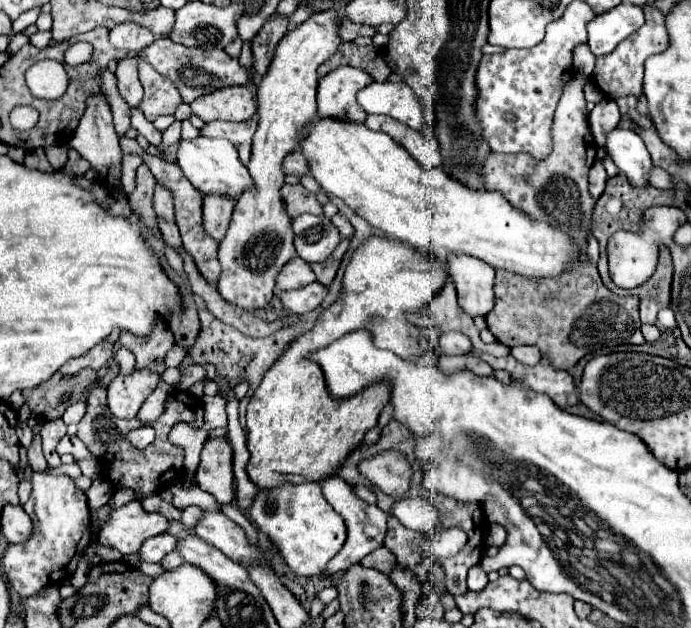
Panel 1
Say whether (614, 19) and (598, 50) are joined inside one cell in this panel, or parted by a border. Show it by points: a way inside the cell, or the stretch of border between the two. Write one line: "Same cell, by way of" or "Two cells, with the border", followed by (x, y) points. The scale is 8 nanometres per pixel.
Same cell, by way of (609, 38)

